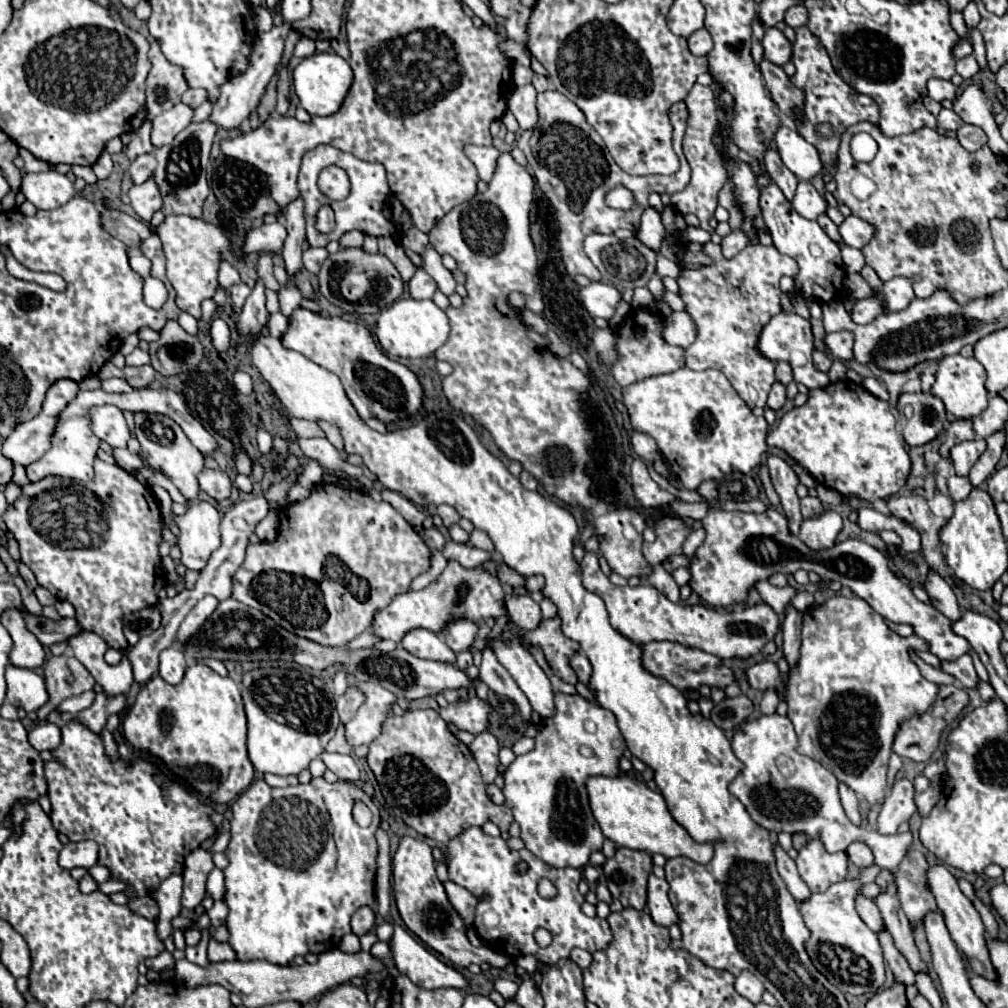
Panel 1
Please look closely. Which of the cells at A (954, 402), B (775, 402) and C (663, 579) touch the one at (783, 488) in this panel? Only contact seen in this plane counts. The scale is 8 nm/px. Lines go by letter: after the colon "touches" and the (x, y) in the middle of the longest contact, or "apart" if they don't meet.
A: apart
B: apart
C: apart

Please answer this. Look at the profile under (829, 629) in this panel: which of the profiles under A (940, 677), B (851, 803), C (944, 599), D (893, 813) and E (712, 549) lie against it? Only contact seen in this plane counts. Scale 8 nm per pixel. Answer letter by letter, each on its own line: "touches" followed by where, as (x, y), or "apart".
A: touches (919, 669)
B: touches (851, 788)
C: apart
D: touches (883, 797)
E: touches (869, 605)

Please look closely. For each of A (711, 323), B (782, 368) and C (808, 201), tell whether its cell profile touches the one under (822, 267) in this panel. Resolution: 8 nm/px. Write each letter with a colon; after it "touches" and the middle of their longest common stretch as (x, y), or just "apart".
A: touches (790, 257)
B: apart
C: touches (800, 214)

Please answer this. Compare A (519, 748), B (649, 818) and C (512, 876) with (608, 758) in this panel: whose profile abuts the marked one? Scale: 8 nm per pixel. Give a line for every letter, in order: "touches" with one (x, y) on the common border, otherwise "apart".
A: touches (530, 750)
B: touches (589, 801)
C: touches (551, 865)

